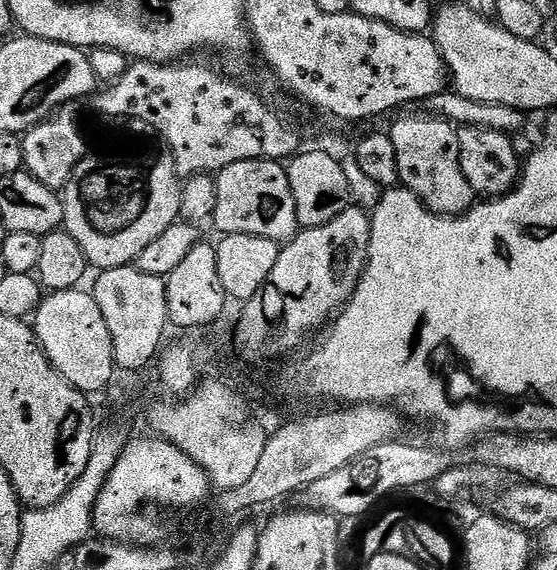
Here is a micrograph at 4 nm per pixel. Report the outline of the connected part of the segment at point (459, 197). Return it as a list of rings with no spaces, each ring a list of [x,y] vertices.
[[[432,116],[401,118],[388,131],[399,156],[400,185],[411,191],[433,214],[452,216],[465,214],[475,204],[475,195],[459,160],[458,127]]]

